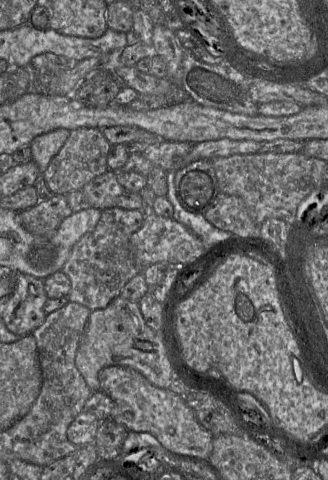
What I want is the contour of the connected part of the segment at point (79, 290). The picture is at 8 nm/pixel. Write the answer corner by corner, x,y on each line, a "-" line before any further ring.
115,206
102,211
95,228
84,234
73,246
68,260
61,269
71,281
71,289
66,296
69,301
86,306
91,311
104,309
113,299
120,296
123,287
130,279
142,273
144,268
140,268
135,261
130,238
143,225
145,217
146,212
140,209
129,210

